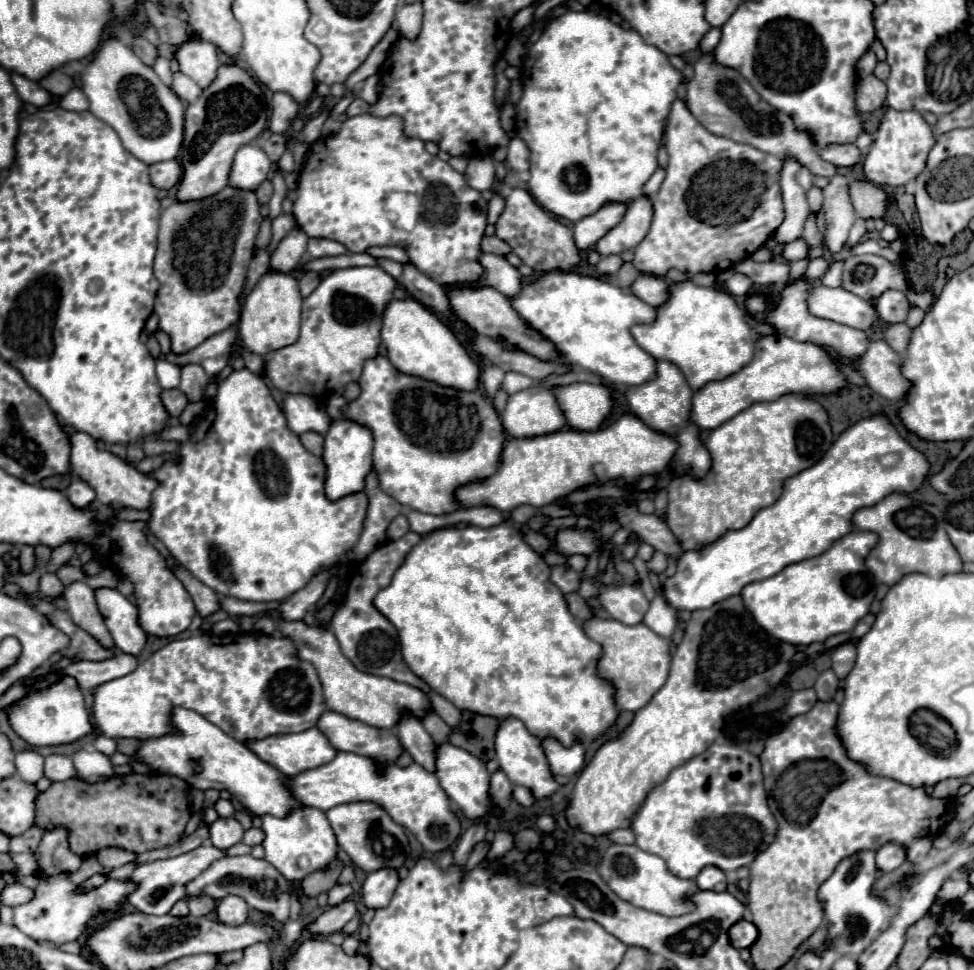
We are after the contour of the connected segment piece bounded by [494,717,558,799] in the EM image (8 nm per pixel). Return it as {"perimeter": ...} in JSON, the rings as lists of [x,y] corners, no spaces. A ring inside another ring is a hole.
{"perimeter":[[[516,717],[502,719],[494,737],[494,747],[496,747],[496,759],[502,767],[502,771],[508,775],[508,779],[514,785],[524,785],[528,787],[536,799],[544,799],[552,795],[558,789],[558,783],[552,779],[552,773],[548,771],[548,763],[544,759],[544,751],[540,751],[540,739],[536,739],[524,723]]]}

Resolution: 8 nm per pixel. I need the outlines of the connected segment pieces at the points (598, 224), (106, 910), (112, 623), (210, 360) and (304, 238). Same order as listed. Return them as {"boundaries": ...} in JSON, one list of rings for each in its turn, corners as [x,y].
{"boundaries":[[[[610,203],[608,207],[602,207],[594,215],[588,215],[574,225],[574,243],[580,251],[586,251],[596,245],[596,241],[606,235],[620,219],[624,217],[626,205],[620,203]]],[[[58,873],[50,877],[40,877],[38,887],[34,889],[32,901],[18,905],[14,909],[14,923],[16,927],[26,933],[28,937],[36,939],[38,943],[50,943],[54,947],[82,939],[88,929],[90,921],[96,915],[110,915],[118,913],[120,907],[126,903],[126,897],[132,895],[140,885],[132,879],[106,879],[100,887],[92,887],[82,891],[80,885],[70,881],[70,873]]],[[[108,587],[96,589],[96,601],[114,645],[122,653],[140,657],[146,647],[148,633],[138,623],[138,607],[120,591]]],[[[222,331],[210,339],[206,339],[202,345],[188,353],[168,353],[168,361],[184,367],[188,363],[198,363],[204,367],[208,375],[220,373],[232,359],[232,347],[236,347],[236,333],[234,331]]],[[[298,227],[292,229],[274,249],[270,267],[276,267],[276,271],[292,273],[298,267],[302,255],[306,253],[306,243],[308,243],[308,235],[304,235],[304,231],[300,231]]]]}

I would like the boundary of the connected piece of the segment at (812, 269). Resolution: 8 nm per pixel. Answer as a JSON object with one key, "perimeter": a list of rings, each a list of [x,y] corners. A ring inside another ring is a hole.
{"perimeter":[[[818,257],[810,261],[806,270],[806,275],[810,279],[822,277],[829,268],[829,263],[824,257]]]}

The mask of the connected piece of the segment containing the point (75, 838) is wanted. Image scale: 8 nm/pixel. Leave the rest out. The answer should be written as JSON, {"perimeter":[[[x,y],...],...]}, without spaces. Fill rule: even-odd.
{"perimeter":[[[116,775],[94,785],[82,779],[70,779],[52,783],[44,793],[48,793],[46,805],[40,803],[42,799],[36,803],[36,825],[46,829],[66,825],[70,829],[70,849],[80,857],[94,855],[106,847],[144,853],[174,845],[190,819],[190,785],[182,779],[168,779],[168,775]],[[128,785],[136,785],[136,789]]]}

